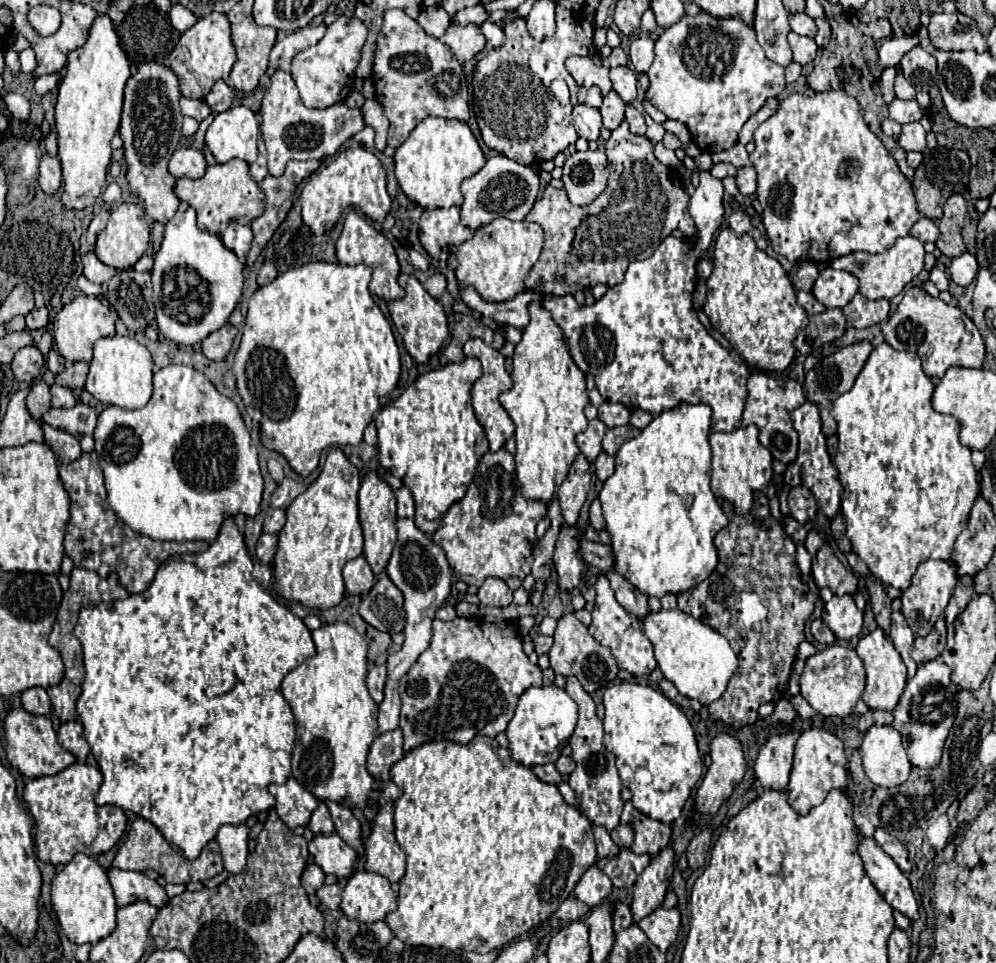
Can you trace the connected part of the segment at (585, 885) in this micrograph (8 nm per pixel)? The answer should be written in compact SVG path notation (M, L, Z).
M590 867L582 879L578 881L574 895L576 899L584 901L590 907L596 907L598 903L602 903L608 895L612 893L612 883L606 875L602 875L602 871L598 871L598 867Z

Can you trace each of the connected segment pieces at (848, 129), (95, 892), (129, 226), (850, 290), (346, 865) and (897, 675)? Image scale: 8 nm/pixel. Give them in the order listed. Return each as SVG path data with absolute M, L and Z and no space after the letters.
M830 89L830 91L824 91L824 93L816 93L814 97L806 97L806 95L788 95L786 99L780 101L780 107L778 111L774 113L774 117L770 117L768 121L764 121L756 133L754 133L754 145L756 149L750 153L750 161L758 173L758 189L756 189L756 197L764 209L762 213L762 223L766 227L766 233L768 233L768 239L770 239L770 245L772 249L778 253L778 255L784 255L790 263L800 263L800 261L812 261L812 263L828 263L836 257L842 257L842 255L850 255L854 251L866 251L866 253L882 253L886 249L890 249L894 245L894 241L898 237L904 237L908 235L910 227L922 217L916 209L916 199L914 199L914 193L912 193L912 185L910 181L902 175L902 171L898 169L894 157L886 151L884 143L868 129L864 117L862 117L862 111L860 111L860 103L850 97L844 89Z
M76 853L74 859L52 879L52 907L62 931L76 945L94 945L116 929L118 905L108 881L108 873L98 861L84 853Z
M122 203L122 205L112 209L106 229L98 235L94 253L104 265L110 265L110 267L120 269L120 271L130 269L146 253L148 241L150 241L148 235L150 235L150 225L146 221L144 207L138 203Z
M826 267L812 289L814 297L826 307L846 307L858 293L858 279L846 271Z
M336 831L330 835L316 833L308 843L308 849L324 873L334 873L338 879L348 879L354 873L358 853Z
M878 627L878 629L874 629L872 633L868 633L866 637L860 639L856 653L862 659L864 669L866 669L866 691L862 695L862 701L870 709L892 711L898 703L898 697L904 691L904 685L906 685L906 665L902 663L898 651L894 651L894 645L888 641L886 633Z

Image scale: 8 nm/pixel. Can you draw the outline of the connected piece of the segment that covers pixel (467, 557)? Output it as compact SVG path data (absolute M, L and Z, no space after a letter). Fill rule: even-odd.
M502 447L482 457L466 495L448 509L432 539L446 551L454 577L466 585L480 587L487 577L524 579L530 575L530 565L534 561L528 535L534 535L536 523L542 517L546 517L546 505L522 497L514 457Z

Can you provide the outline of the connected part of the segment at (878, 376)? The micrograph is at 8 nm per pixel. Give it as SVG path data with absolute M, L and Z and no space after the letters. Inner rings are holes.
M882 343L870 353L854 387L832 405L840 439L834 465L844 487L842 517L846 535L852 551L868 565L870 573L884 585L900 591L910 585L910 577L922 561L948 561L952 557L956 537L964 531L968 513L980 493L978 471L970 461L970 449L958 441L960 423L932 409L932 393L934 383L924 375L918 355L894 351L888 343Z

